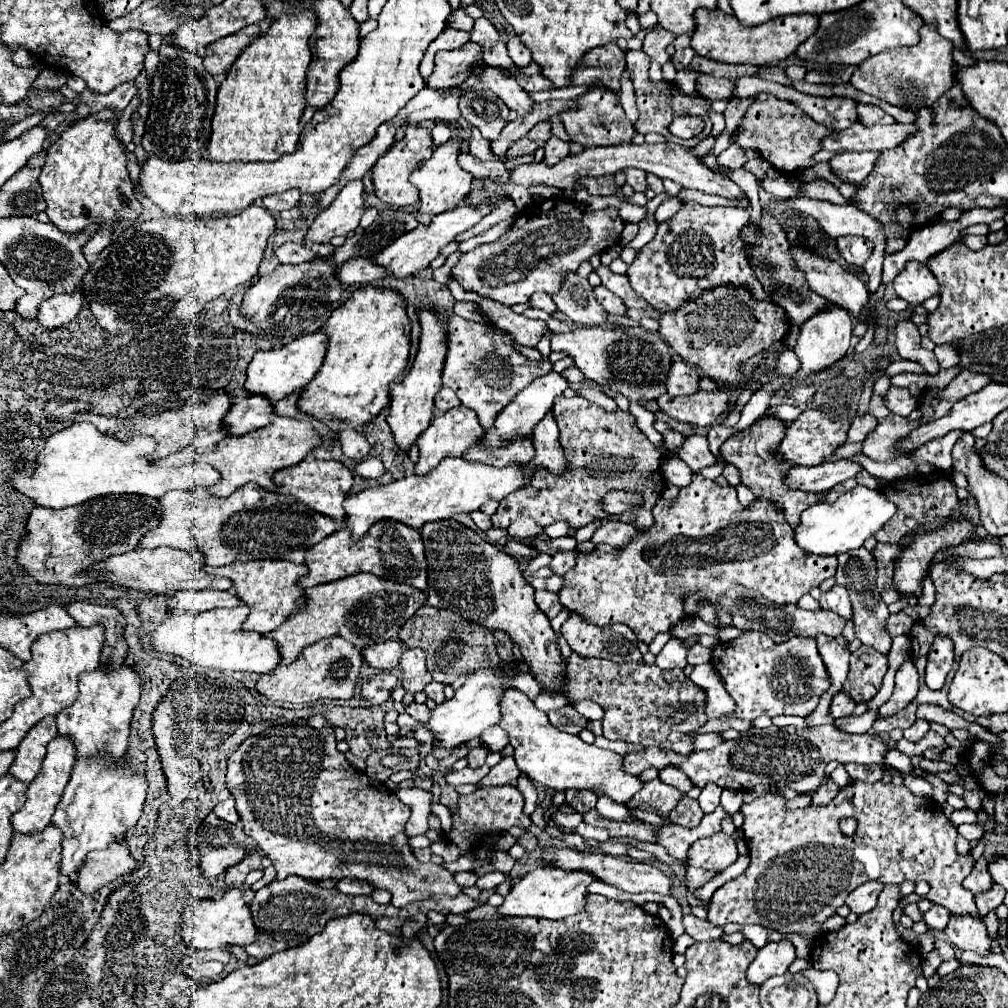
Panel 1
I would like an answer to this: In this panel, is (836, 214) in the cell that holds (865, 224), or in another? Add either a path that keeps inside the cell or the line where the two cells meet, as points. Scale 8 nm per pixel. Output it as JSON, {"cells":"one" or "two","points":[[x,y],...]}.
{"cells":"one","points":[[851,215]]}

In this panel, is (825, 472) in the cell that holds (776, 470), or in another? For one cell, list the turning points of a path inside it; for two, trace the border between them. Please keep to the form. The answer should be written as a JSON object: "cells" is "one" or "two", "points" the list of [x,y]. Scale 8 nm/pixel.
{"cells":"two","points":[[797,466],[794,467],[791,471],[788,471],[786,478],[787,484],[790,487],[802,491],[819,493]]}

